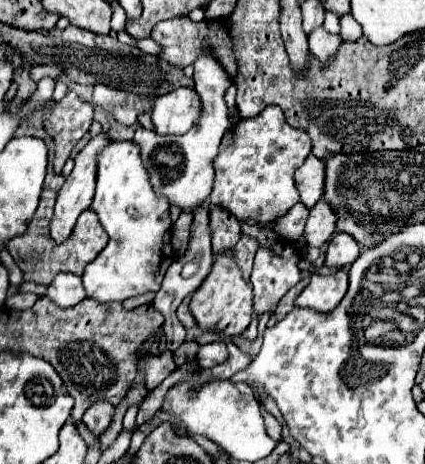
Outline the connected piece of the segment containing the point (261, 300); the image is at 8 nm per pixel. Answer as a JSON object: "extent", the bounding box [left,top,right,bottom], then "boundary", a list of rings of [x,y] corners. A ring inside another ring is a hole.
{"extent":[251,240,301,312],"boundary":[[[287,240],[277,242],[273,248],[259,248],[251,272],[255,294],[255,312],[273,312],[279,300],[301,280],[297,258]]]}

